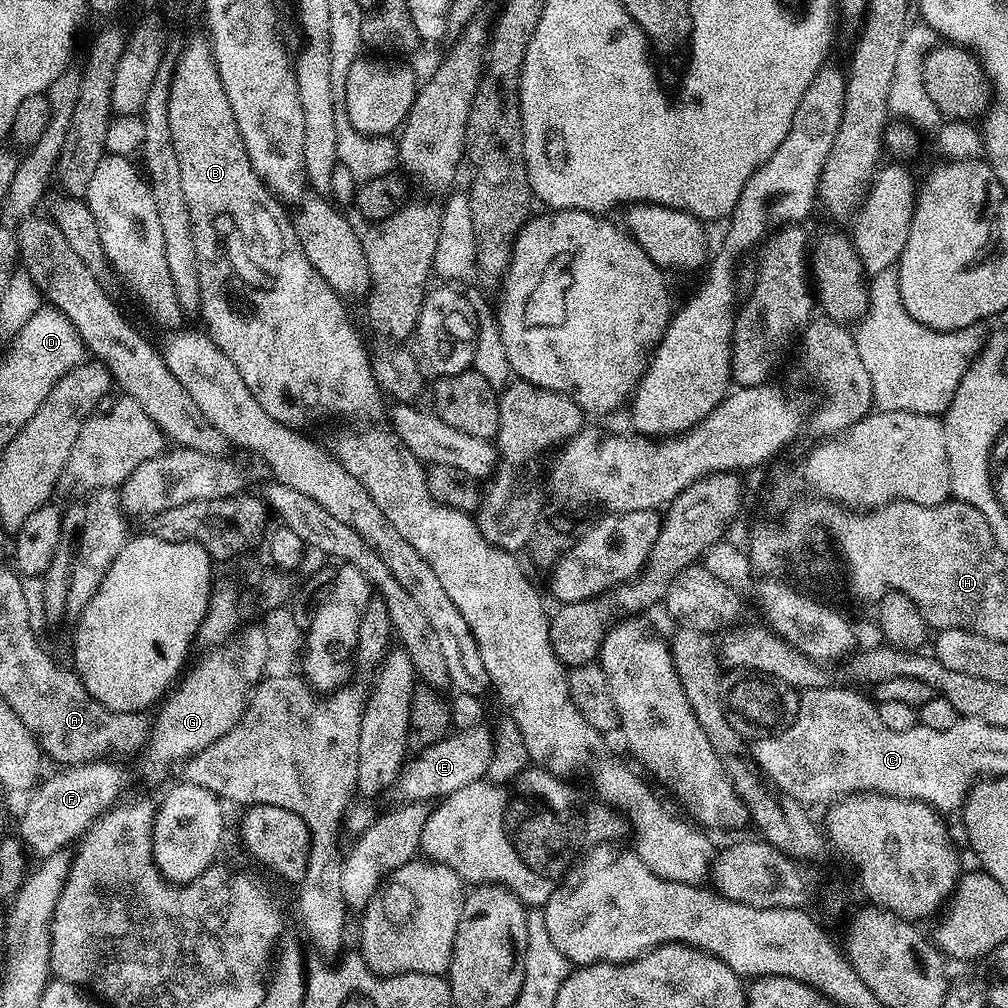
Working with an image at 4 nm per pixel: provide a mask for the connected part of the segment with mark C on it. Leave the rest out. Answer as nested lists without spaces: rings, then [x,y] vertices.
[[[831,686],[805,688],[799,693],[799,697],[800,710],[796,713],[792,725],[777,732],[775,736],[765,736],[757,739],[753,743],[756,745],[751,745],[750,751],[752,759],[760,767],[761,773],[771,783],[775,784],[780,791],[787,794],[790,798],[794,798],[802,805],[813,806],[812,804],[824,803],[824,805],[827,805],[829,802],[835,802],[846,796],[878,792],[881,796],[893,796],[894,798],[902,798],[903,800],[917,800],[923,804],[930,805],[941,814],[949,814],[948,812],[959,813],[963,809],[964,800],[968,797],[972,785],[977,783],[981,778],[984,778],[984,770],[994,770],[994,754],[990,756],[990,724],[982,722],[978,718],[970,718],[969,716],[959,717],[959,720],[954,723],[954,726],[951,726],[950,730],[927,729],[926,726],[917,723],[915,728],[899,732],[898,730],[886,730],[876,713],[876,704],[869,697],[868,701],[866,697],[859,696],[852,688],[831,688]]]

